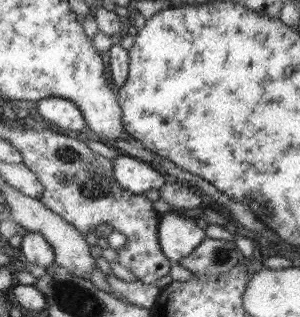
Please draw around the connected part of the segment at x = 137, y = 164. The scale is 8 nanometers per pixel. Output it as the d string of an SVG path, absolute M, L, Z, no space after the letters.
M119 153L118 157L112 159L112 173L120 187L136 195L149 189L159 190L165 182L164 176L154 167L127 153Z

